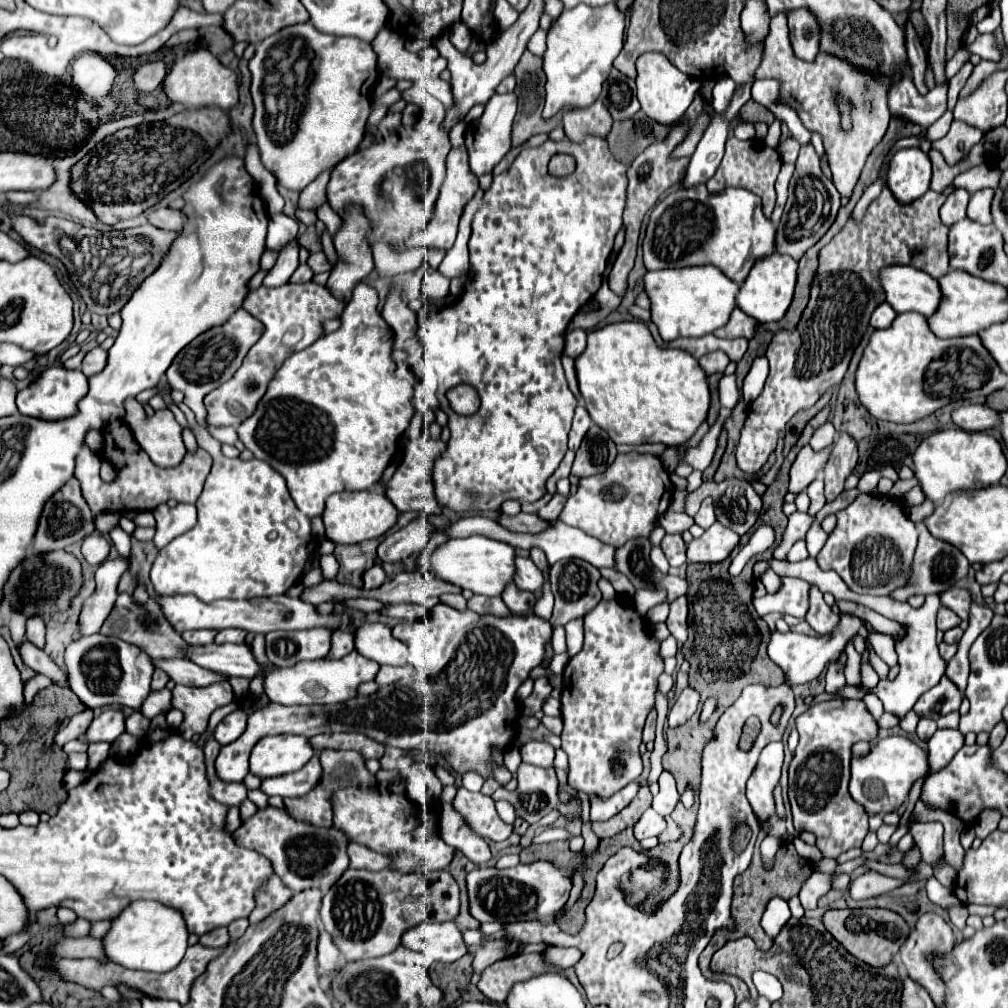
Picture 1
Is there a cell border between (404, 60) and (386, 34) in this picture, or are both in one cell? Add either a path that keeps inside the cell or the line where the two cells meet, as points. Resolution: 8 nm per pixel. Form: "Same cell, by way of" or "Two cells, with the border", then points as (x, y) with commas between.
Same cell, by way of (383, 48)

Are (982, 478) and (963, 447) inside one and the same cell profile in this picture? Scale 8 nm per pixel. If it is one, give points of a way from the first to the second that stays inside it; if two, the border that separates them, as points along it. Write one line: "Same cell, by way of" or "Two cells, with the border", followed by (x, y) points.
Same cell, by way of (986, 472)

